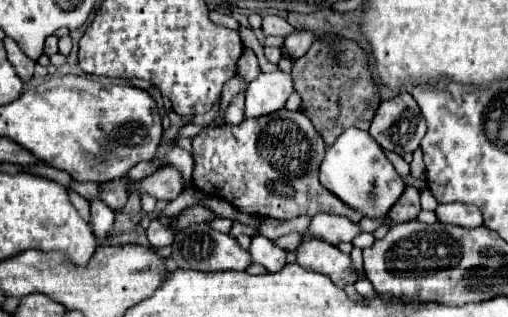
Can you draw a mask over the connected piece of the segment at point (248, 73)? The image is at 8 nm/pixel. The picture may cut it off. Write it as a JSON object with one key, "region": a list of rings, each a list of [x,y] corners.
{"region":[[[244,47],[242,57],[238,59],[238,75],[240,75],[246,83],[250,83],[250,81],[254,81],[254,77],[256,77],[258,73],[260,73],[260,67],[258,67],[258,59],[256,59],[254,51],[248,49],[248,47]]]}

